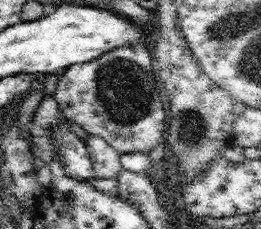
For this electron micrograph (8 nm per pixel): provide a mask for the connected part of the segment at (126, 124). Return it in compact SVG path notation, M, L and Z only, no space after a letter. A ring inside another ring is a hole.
M129 44L101 54L89 63L77 63L65 69L53 97L69 123L81 126L89 135L101 137L119 156L149 152L165 140L165 111L156 87L157 79L151 46Z

